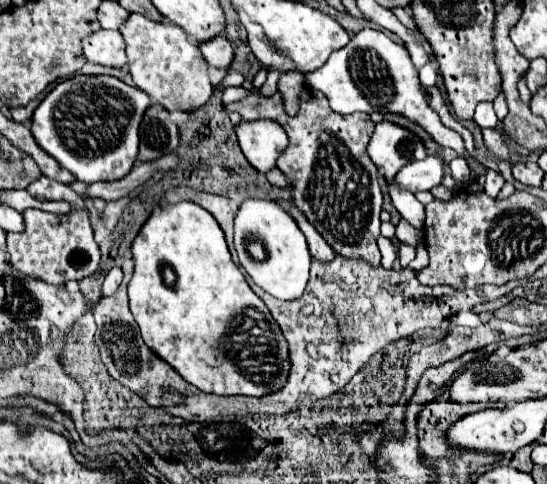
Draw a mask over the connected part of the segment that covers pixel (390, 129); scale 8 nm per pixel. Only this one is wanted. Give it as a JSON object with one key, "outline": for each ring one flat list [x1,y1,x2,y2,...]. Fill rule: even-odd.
{"outline":[[381,121,375,125,375,131,367,145,367,153,371,161,383,169,389,187,393,175,403,165,427,157,425,143,409,129,395,125,391,121]]}

